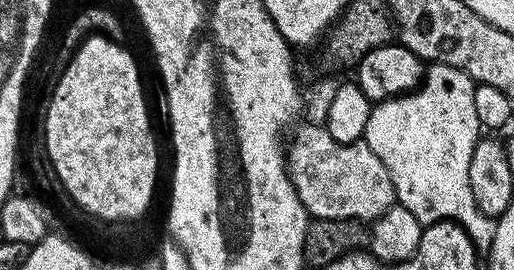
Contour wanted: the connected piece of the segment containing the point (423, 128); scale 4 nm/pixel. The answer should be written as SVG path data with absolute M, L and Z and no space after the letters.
M433 63L425 70L423 80L415 91L406 95L395 95L393 99L377 102L375 106L373 106L372 112L370 113L370 121L366 121L363 142L368 143L370 149L374 149L374 153L378 153L378 161L382 161L382 165L386 165L386 169L390 173L390 181L394 181L396 203L399 204L399 206L410 209L410 213L414 213L414 217L418 217L418 221L422 225L442 223L445 221L456 223L468 234L470 241L476 246L477 252L487 253L490 249L491 241L494 239L496 219L491 215L482 213L482 209L478 209L478 205L474 203L474 193L470 193L470 161L468 157L471 147L482 138L482 126L478 119L478 112L475 109L476 86L477 84L473 83L472 78L466 73L462 73L458 69L454 69L445 63Z

